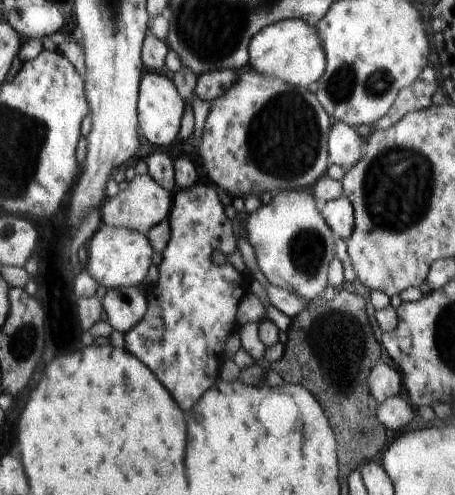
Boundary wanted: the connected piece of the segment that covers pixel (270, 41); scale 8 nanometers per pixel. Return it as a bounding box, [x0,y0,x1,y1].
[246,18,326,86]

